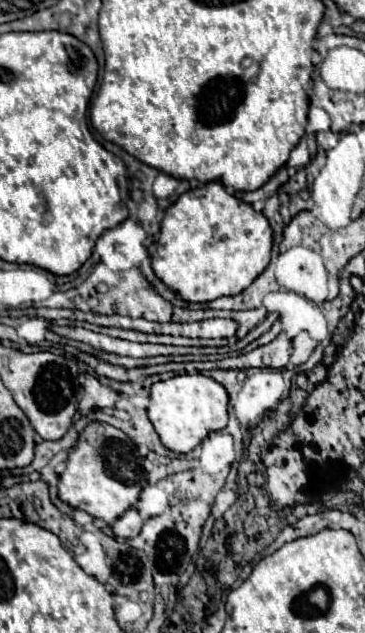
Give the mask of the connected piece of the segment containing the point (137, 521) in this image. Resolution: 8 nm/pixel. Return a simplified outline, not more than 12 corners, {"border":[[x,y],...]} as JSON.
{"border":[[135,508],[123,512],[111,524],[119,538],[135,538],[143,518]]}

